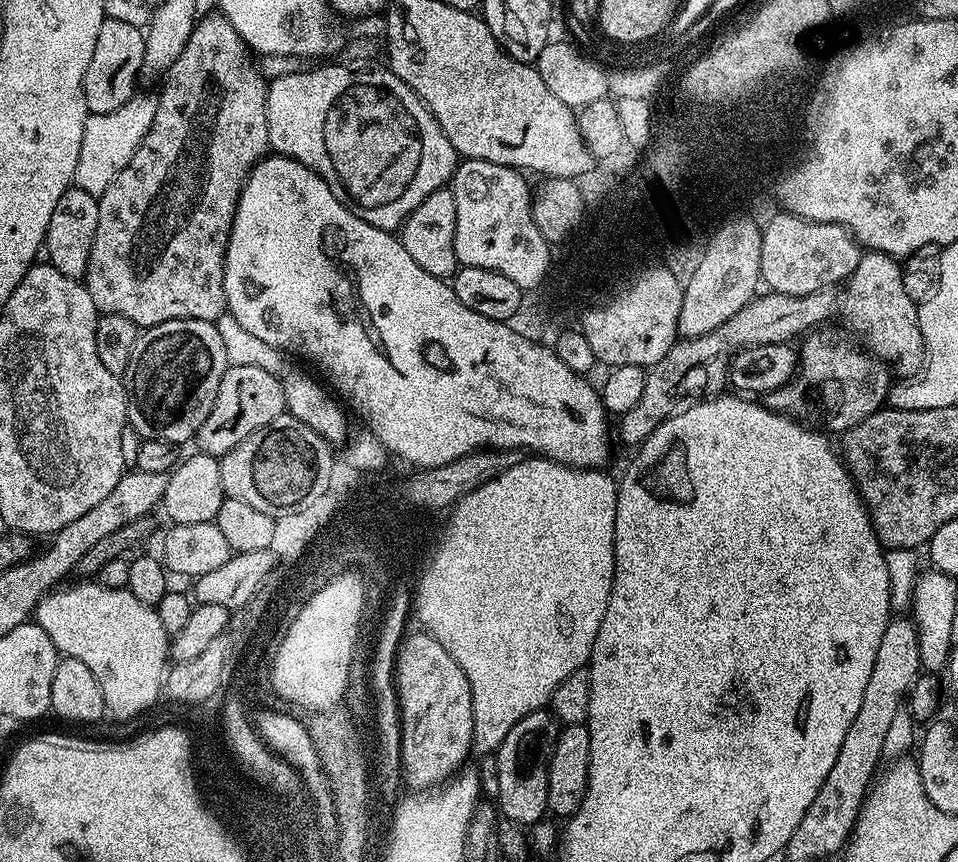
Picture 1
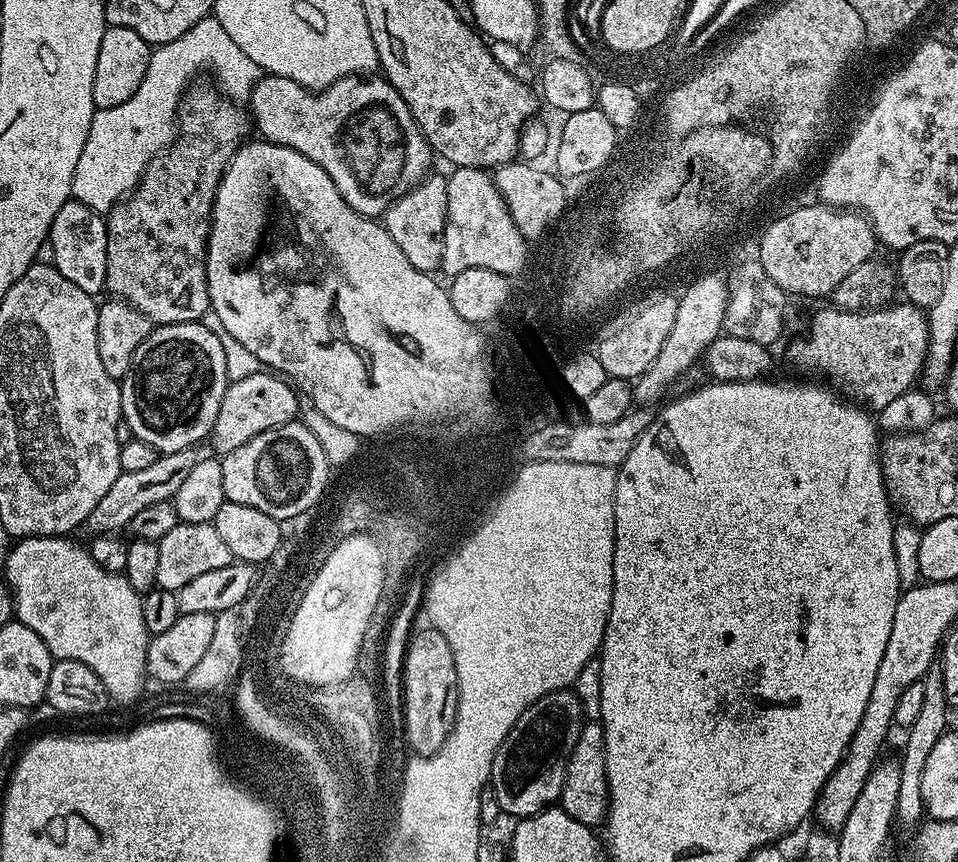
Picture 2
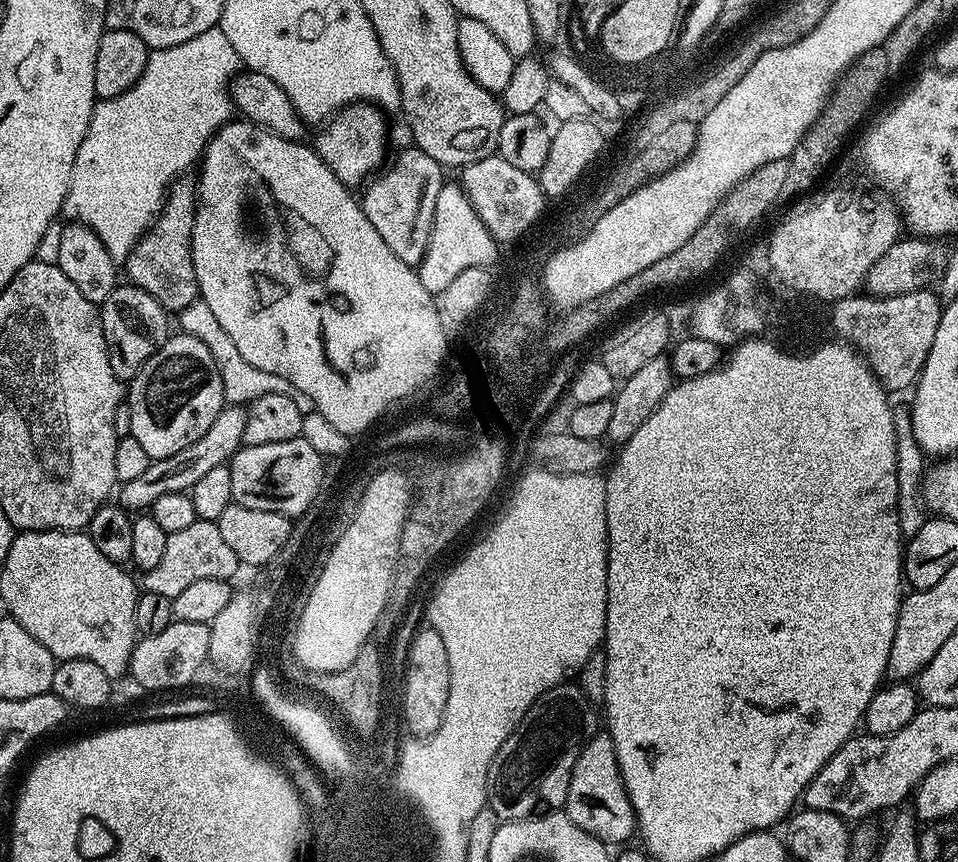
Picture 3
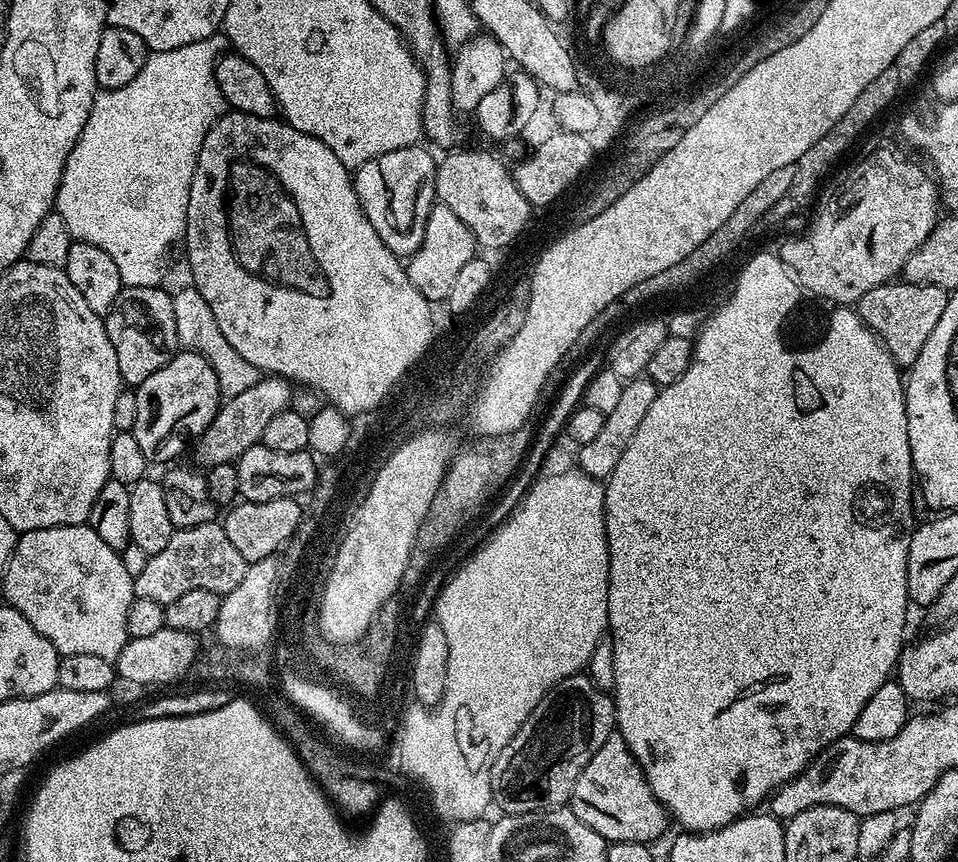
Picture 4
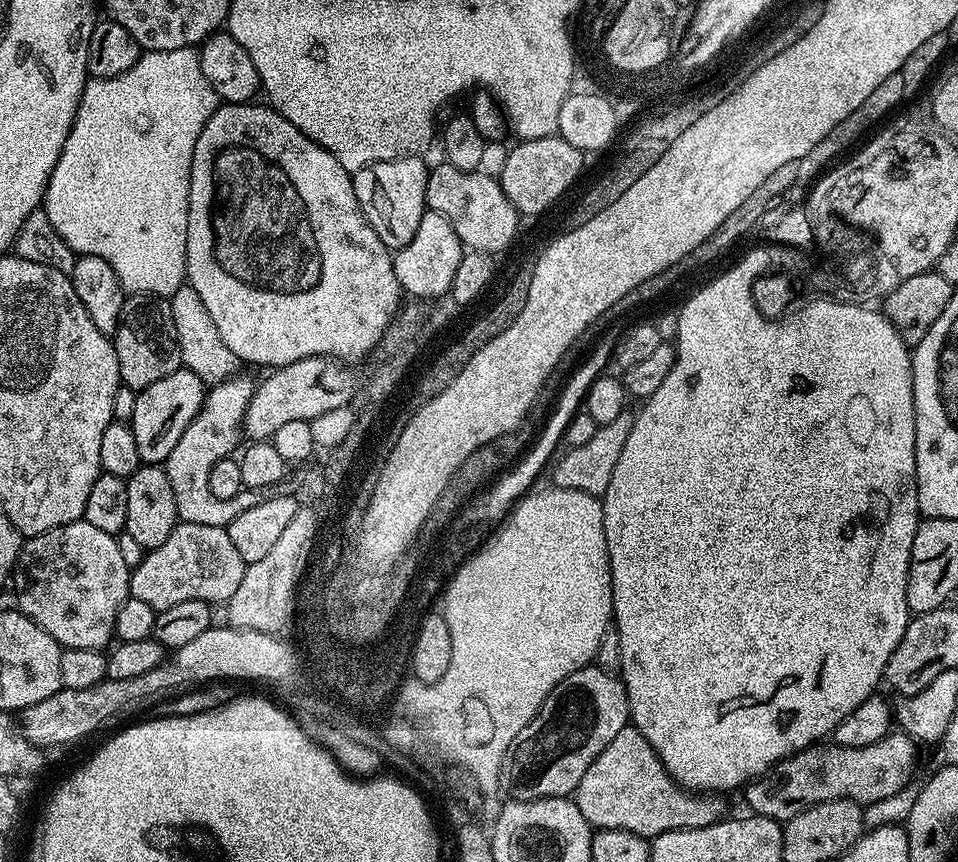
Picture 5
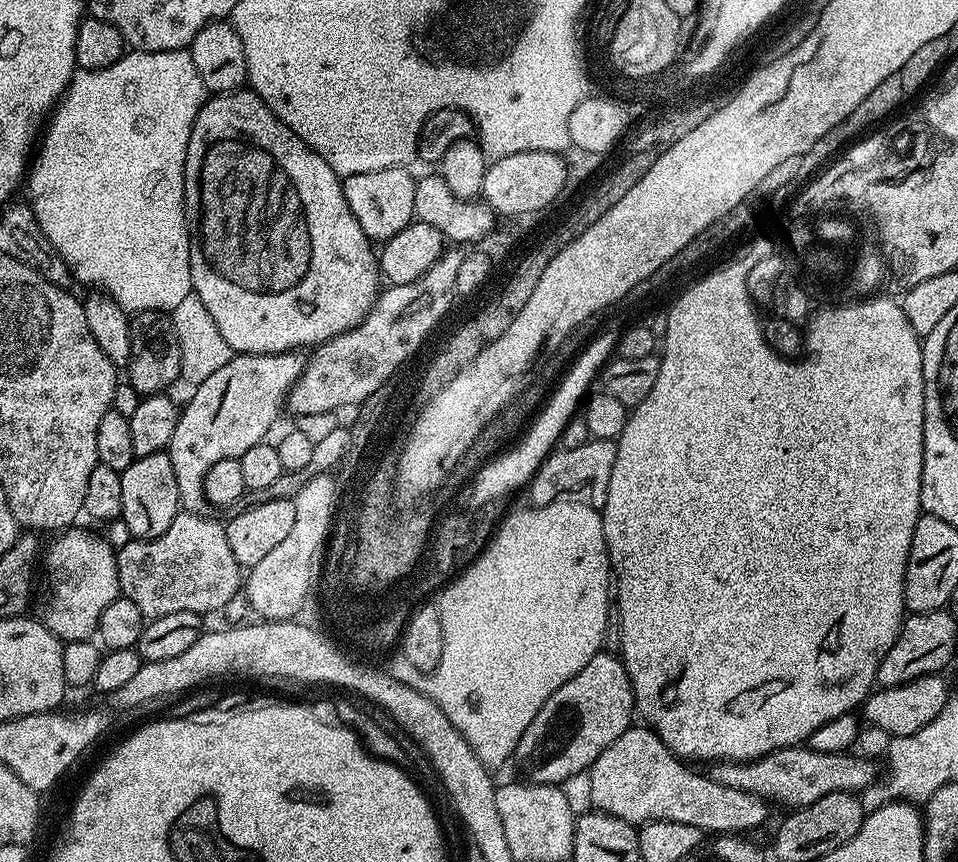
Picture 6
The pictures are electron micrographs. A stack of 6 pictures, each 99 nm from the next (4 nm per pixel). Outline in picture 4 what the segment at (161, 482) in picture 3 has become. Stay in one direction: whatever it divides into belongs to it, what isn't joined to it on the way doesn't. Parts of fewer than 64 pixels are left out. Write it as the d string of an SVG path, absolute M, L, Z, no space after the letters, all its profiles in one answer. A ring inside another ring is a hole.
M272 374L250 386L250 390L227 397L216 409L216 416L210 422L208 429L195 441L197 460L195 463L201 469L207 470L219 464L231 464L239 460L242 454L246 454L246 450L250 450L250 446L263 441L264 430L270 418L285 411L291 405L293 395L293 385Z

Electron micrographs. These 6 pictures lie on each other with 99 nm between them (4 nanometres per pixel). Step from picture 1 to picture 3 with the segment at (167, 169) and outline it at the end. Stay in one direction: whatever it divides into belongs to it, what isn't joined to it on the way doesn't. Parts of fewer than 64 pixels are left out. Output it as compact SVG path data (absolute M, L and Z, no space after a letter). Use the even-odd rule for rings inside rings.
M188 178L177 179L168 189L156 223L140 237L140 241L132 248L132 253L126 257L127 279L146 290L146 294L154 294L154 298L158 298L158 302L169 310L183 310L200 294L192 257L195 217L196 184L188 181Z

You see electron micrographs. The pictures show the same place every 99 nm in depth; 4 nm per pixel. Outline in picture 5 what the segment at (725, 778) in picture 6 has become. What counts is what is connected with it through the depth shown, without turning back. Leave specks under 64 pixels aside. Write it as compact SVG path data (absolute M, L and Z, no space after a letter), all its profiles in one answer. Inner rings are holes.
M893 730L874 746L842 746L835 742L812 744L779 760L762 776L742 789L747 811L777 822L786 822L802 810L831 800L853 800L861 806L882 802L890 794L909 787L916 772L917 741L901 730Z

